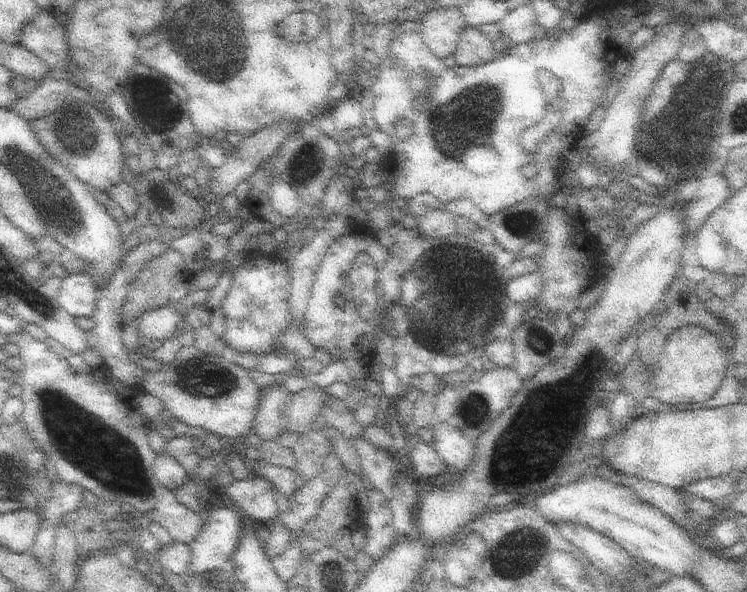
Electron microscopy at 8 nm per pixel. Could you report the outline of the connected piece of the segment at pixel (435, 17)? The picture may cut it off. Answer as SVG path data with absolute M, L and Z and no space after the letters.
M439 6L437 10L425 10L419 22L425 46L441 60L453 56L465 28L469 26L463 12L457 6L455 8Z

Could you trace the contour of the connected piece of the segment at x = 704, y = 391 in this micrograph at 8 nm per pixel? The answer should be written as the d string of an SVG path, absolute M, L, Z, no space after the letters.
M683 326L675 330L659 354L659 368L651 382L651 398L657 398L663 408L673 408L677 404L703 404L715 396L727 374L729 348L723 340L705 330L703 326Z

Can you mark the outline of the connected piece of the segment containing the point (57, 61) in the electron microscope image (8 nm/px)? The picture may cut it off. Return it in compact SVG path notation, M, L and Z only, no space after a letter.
M43 12L21 32L21 46L37 54L45 60L51 68L67 70L71 64L71 48L67 46L67 32L63 20L53 18L51 14Z

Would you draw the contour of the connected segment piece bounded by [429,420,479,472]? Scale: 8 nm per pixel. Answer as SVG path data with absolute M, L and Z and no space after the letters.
M435 420L429 428L433 430L433 440L435 440L433 450L449 464L451 470L465 472L479 448L477 442L467 440L459 428L449 426L447 422L443 424Z

